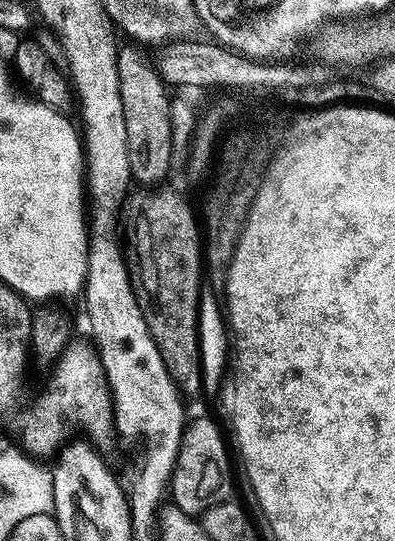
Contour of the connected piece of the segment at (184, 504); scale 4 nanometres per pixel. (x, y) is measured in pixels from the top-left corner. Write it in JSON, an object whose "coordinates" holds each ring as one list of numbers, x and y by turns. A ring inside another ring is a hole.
{"coordinates":[[195,418,183,427,181,444,177,452,175,470,169,483,169,498,186,514,198,516,205,508,224,497,223,485,227,482,227,446,223,434,211,418]]}

